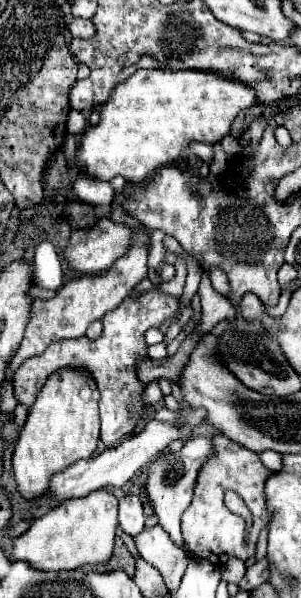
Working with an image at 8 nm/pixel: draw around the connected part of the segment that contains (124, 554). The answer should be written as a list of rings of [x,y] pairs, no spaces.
[[[118,538],[116,540],[116,546],[114,546],[114,556],[96,568],[98,572],[110,572],[110,570],[124,570],[128,576],[134,576],[136,572],[136,558],[130,554],[130,550],[122,544],[122,540]]]

